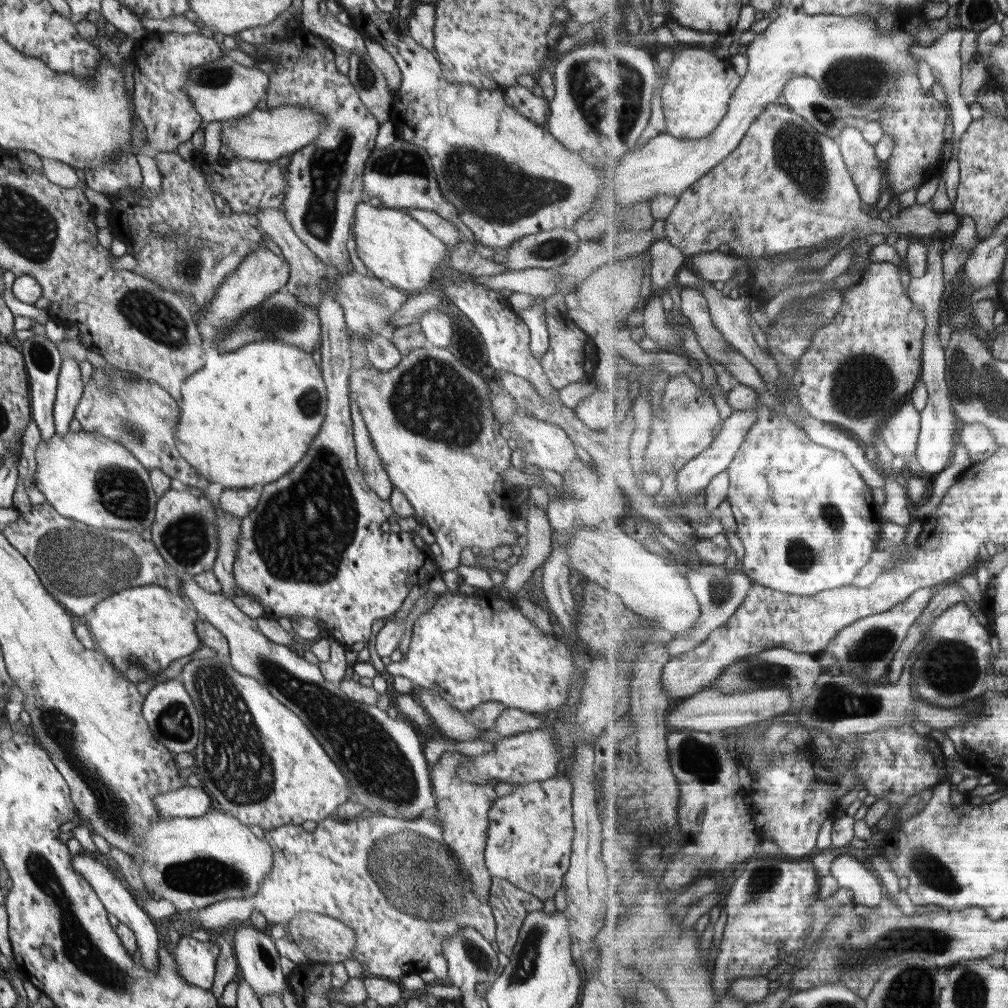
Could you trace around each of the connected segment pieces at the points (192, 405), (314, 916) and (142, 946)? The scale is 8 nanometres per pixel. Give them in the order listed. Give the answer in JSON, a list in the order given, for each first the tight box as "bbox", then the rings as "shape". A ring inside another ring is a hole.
[{"bbox":[174,340,326,489],"shape":[[[257,340],[232,352],[209,353],[205,365],[182,383],[180,401],[177,403],[180,408],[180,417],[174,427],[174,444],[176,444],[176,450],[180,452],[180,456],[190,464],[191,468],[196,469],[209,482],[218,482],[224,489],[262,488],[294,469],[294,466],[306,455],[306,451],[312,445],[316,435],[320,433],[320,425],[324,423],[324,417],[326,417],[326,384],[324,384],[321,364],[316,364],[312,353],[281,340]]]},{"bbox":[285,913,356,962],"shape":[[[300,913],[285,926],[292,941],[311,960],[340,962],[351,958],[356,947],[354,932],[335,918],[317,913]]]},{"bbox":[71,851,159,971],"shape":[[[82,851],[81,853],[71,855],[71,860],[74,871],[80,873],[88,881],[94,893],[102,902],[107,914],[116,916],[120,923],[126,924],[134,932],[136,949],[142,954],[140,963],[149,971],[155,971],[157,969],[157,962],[159,961],[157,922],[143,910],[140,906],[139,899],[130,893],[130,890],[122,884],[122,880],[118,880],[118,876],[112,872],[113,870],[109,866],[104,866],[104,863],[101,863],[101,859]]]}]

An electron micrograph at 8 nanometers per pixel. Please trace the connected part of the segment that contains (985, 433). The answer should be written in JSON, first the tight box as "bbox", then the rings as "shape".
{"bbox":[960,423,1001,465],"shape":[[[964,423],[960,442],[968,450],[973,465],[983,464],[1001,449],[994,431],[988,425]]]}

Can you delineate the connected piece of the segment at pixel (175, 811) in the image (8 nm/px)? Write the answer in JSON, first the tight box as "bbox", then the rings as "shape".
{"bbox":[155,784,213,818],"shape":[[[186,784],[178,790],[163,792],[155,796],[155,805],[164,818],[198,818],[213,810],[213,798],[203,787],[192,787]]]}

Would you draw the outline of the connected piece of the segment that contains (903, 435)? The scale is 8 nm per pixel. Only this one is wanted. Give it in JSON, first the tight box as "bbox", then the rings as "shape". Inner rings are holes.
{"bbox":[882,397,934,481],"shape":[[[909,397],[904,406],[894,414],[894,418],[882,430],[883,438],[889,449],[906,459],[910,468],[918,476],[930,481],[934,476],[929,474],[918,461],[921,435],[923,432],[923,414],[914,406]]]}

